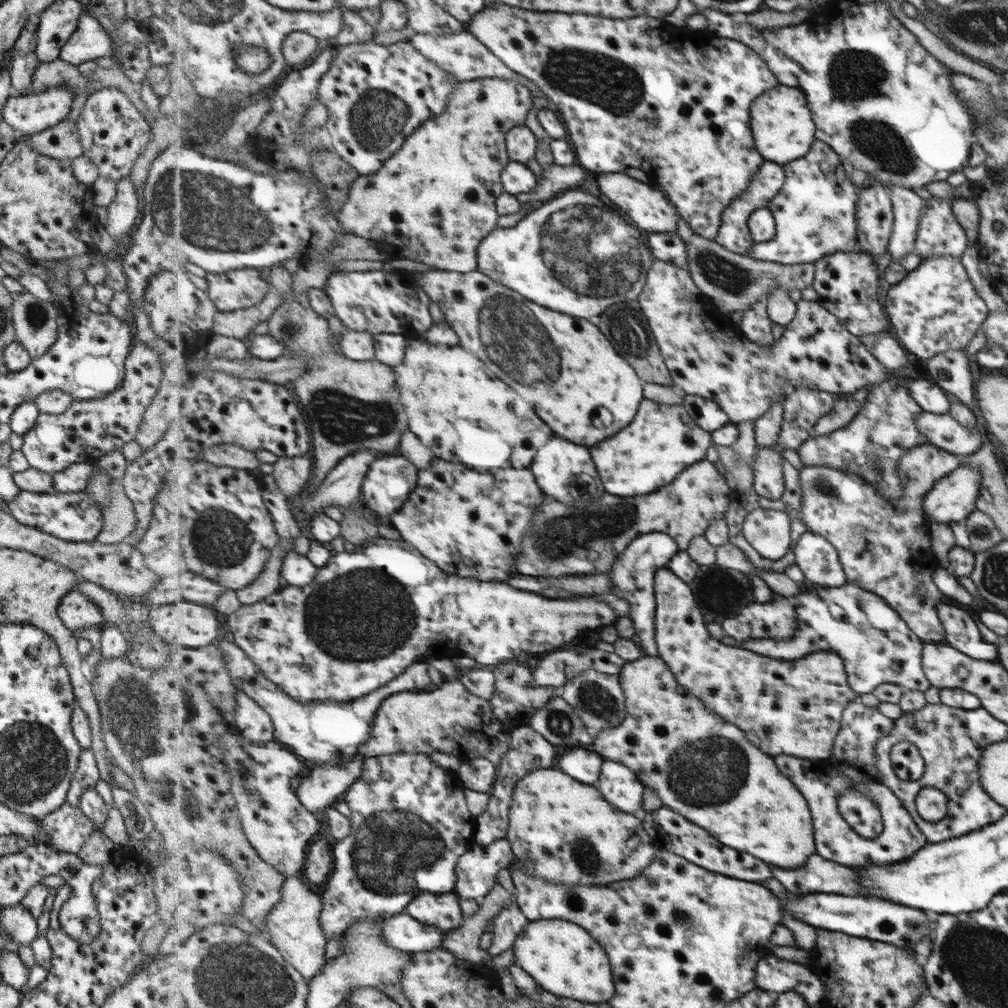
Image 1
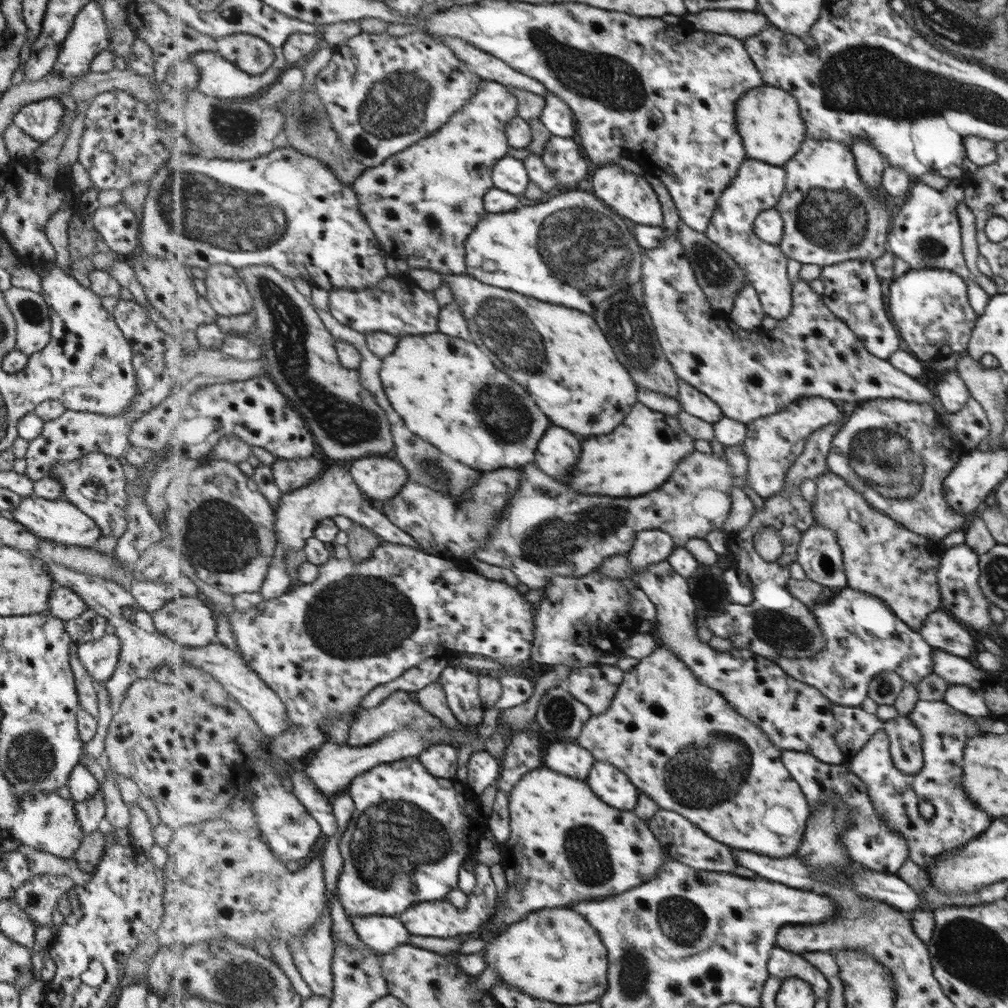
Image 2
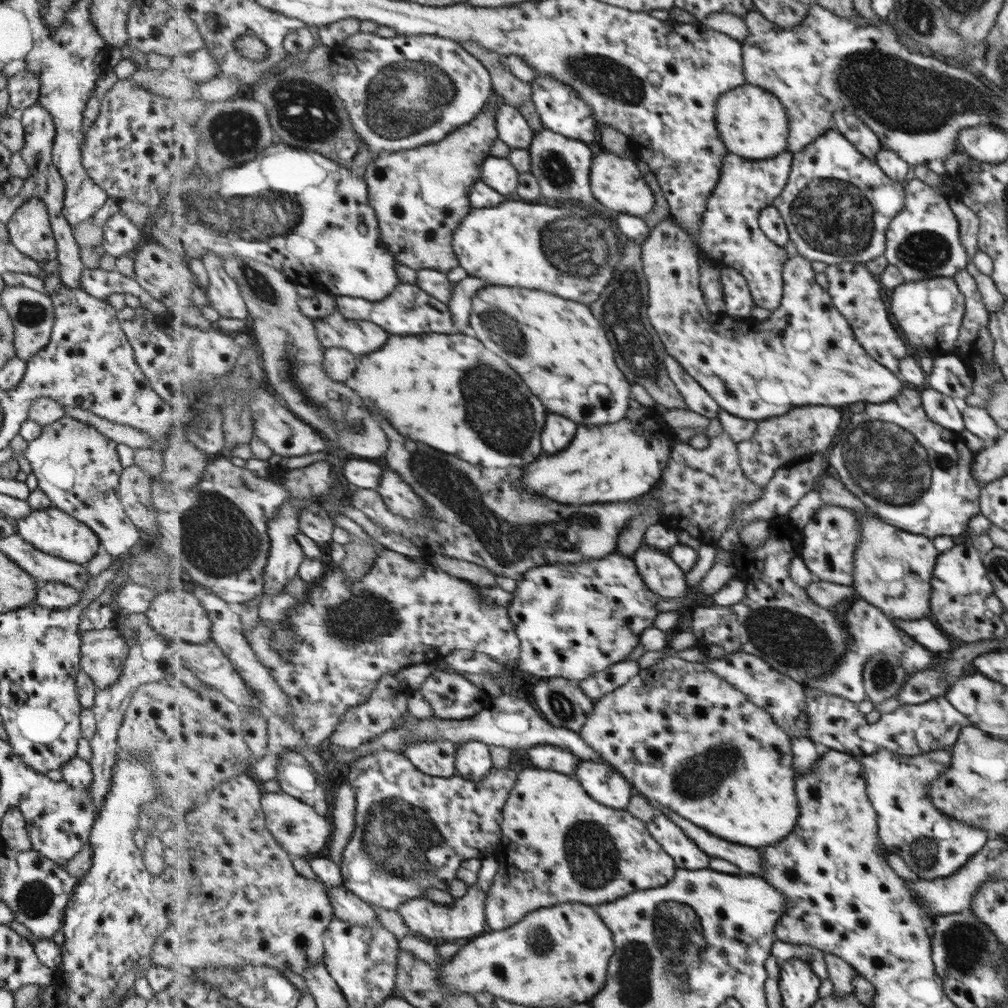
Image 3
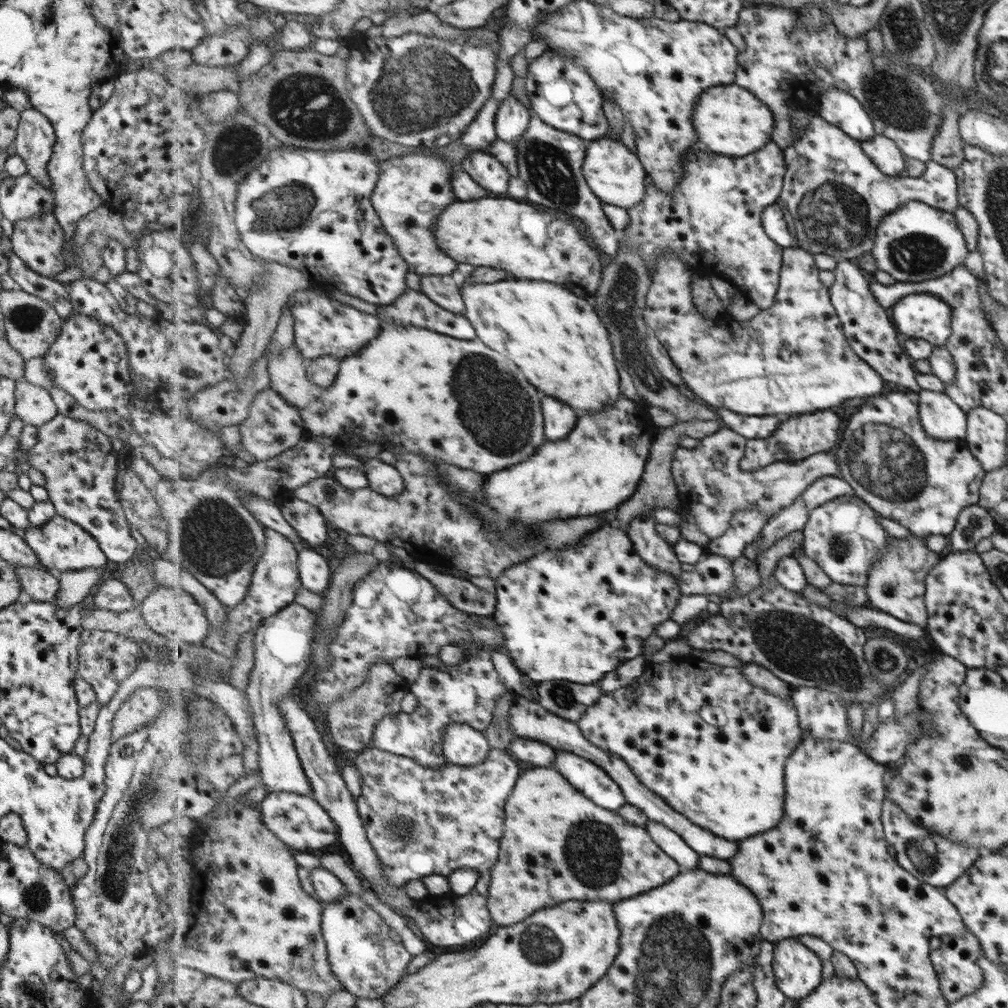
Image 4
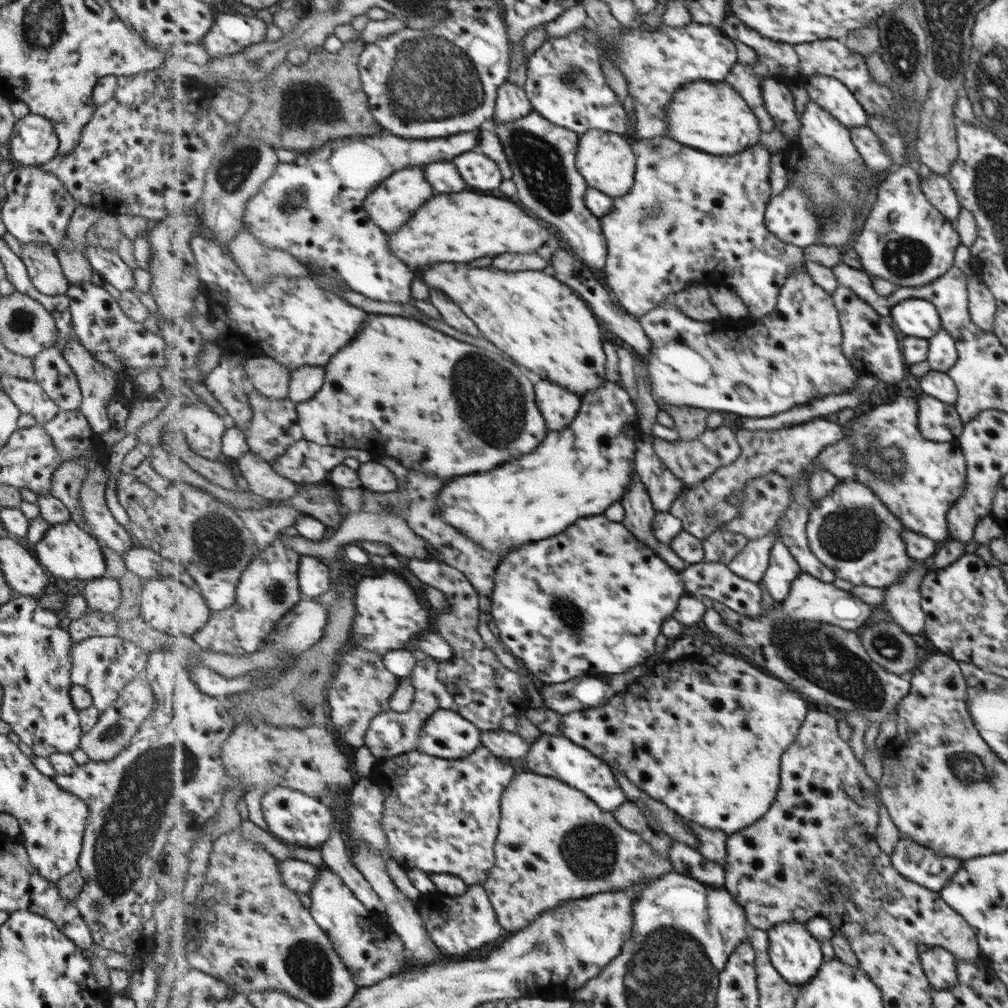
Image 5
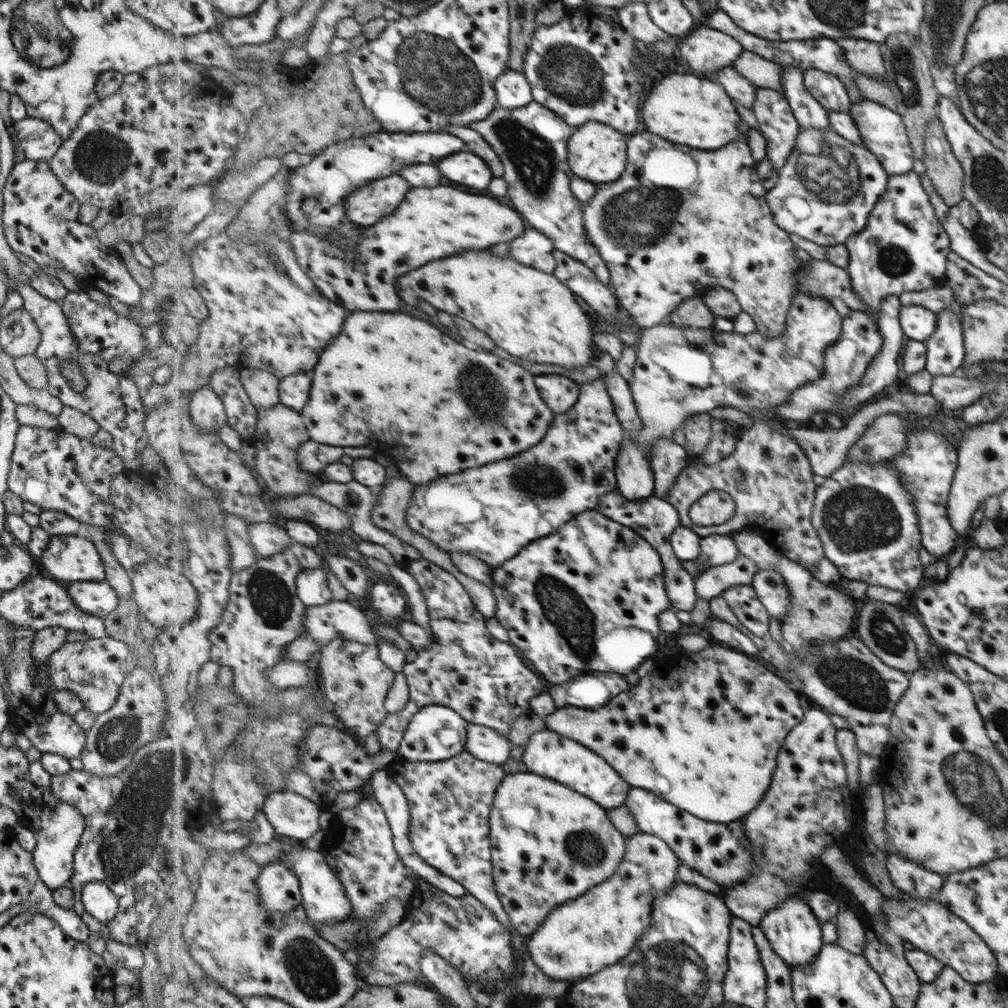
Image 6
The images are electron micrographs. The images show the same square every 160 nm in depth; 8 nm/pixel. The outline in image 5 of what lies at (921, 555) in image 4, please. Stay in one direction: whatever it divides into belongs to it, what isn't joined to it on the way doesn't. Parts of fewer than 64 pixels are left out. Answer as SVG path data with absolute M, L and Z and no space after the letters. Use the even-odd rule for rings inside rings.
M913 561L912 570L899 583L882 587L883 602L889 618L907 635L921 634L923 613L919 610L919 582L927 572L927 561Z

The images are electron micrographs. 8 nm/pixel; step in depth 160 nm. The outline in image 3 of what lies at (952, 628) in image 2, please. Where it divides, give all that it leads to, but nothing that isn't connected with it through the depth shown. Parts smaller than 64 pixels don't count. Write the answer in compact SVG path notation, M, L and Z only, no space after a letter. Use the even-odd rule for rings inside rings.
M929 617L919 620L899 620L892 618L896 627L905 632L905 635L912 638L920 646L929 649L931 652L947 652L952 650L951 640L939 630L940 628Z

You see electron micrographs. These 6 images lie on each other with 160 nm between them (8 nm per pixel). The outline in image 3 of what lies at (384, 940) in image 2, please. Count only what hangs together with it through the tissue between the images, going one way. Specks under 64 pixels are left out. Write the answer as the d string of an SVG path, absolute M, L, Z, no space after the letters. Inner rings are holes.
M342 884L327 886L332 899L336 918L348 920L353 926L363 928L379 921L379 915L369 903L361 900L354 892Z

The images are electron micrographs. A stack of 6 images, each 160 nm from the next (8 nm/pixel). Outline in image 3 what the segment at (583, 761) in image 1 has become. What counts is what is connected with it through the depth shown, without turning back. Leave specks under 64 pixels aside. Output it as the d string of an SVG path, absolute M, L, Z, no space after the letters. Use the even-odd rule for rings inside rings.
M537 744L527 749L529 759L537 768L553 768L561 774L575 774L575 770L582 761L573 751L557 745Z

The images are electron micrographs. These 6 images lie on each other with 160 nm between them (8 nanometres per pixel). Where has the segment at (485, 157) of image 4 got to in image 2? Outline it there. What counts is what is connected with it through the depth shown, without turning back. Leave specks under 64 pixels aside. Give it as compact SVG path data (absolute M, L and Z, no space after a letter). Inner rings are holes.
M509 155L495 164L492 177L495 187L514 195L523 194L531 179L524 162Z

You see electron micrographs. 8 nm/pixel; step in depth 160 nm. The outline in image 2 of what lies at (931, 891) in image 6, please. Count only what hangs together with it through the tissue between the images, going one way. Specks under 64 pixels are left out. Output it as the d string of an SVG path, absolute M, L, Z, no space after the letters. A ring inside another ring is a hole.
M918 700L906 717L912 725L921 733L920 745L922 748L922 767L915 774L901 774L892 765L890 752L888 750L888 736L883 730L877 730L864 746L856 752L851 759L847 759L847 768L865 784L871 804L876 813L886 820L886 823L897 830L908 842L908 859L913 861L920 868L933 867L941 855L947 855L949 851L960 850L981 834L991 824L990 816L986 815L968 796L964 793L963 786L963 756L964 747L969 739L984 730L978 729L979 717L970 717L962 712L951 708L946 702ZM919 802L929 802L933 805L934 815L931 820L925 820L918 813Z

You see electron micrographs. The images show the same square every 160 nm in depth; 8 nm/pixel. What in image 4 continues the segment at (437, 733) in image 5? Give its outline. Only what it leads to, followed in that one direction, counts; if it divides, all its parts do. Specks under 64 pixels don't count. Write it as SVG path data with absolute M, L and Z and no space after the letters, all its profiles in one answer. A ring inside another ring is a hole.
M450 724L444 732L443 743L448 762L477 766L488 758L490 742L483 730L469 724Z

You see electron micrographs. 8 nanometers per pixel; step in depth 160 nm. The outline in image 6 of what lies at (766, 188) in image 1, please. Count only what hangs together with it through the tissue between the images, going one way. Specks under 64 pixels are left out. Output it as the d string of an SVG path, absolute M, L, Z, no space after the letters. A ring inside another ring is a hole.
M743 121L742 127L744 130L742 130L740 138L717 151L693 150L689 146L673 144L662 136L655 136L655 134L641 128L638 132L629 135L628 168L625 169L621 178L612 183L599 185L593 200L584 202L585 228L589 240L592 240L592 243L599 249L601 256L611 270L612 289L618 302L639 327L647 329L663 322L685 300L697 297L705 286L722 286L734 292L742 309L753 318L759 332L775 338L777 335L784 335L784 332L787 331L788 312L792 308L798 285L798 271L801 270L801 262L795 256L798 246L793 242L790 232L776 223L772 208L767 204L768 200L765 200L765 190L759 192L759 198L753 194L753 192L757 192L757 186L753 190L745 190L745 188L751 188L751 172L757 172L759 162L753 158L753 168L751 168L751 147L749 137L747 137L749 128Z

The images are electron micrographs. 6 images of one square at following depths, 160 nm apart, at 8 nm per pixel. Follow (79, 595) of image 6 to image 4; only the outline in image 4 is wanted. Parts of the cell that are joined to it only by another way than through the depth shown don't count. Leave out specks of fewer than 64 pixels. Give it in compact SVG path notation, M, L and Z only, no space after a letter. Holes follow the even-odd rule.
M106 576L94 588L90 605L101 610L113 612L126 611L138 606L134 603L133 597L131 597L125 585L120 580L115 580L109 576Z

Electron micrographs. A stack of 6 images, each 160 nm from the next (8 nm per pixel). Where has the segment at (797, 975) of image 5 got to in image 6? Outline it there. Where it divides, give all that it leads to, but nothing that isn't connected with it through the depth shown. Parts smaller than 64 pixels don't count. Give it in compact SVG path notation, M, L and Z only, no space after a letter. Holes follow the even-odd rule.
M792 894L775 910L769 911L761 921L760 927L771 941L776 953L790 966L807 966L812 963L824 947L823 925L817 918L807 899Z

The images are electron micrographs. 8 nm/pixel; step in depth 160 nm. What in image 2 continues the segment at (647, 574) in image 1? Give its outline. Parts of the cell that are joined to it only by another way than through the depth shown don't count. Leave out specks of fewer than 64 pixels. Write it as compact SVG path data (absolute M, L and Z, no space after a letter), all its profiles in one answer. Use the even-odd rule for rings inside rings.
M654 529L639 532L628 553L631 567L636 571L636 578L651 564L668 561L676 547L675 538L666 531Z

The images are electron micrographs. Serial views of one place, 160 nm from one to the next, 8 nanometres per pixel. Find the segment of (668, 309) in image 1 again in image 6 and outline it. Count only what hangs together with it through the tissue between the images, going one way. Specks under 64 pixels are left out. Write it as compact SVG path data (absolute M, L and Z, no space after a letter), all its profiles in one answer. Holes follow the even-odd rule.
M795 294L791 311L788 312L788 328L784 335L768 337L758 330L742 335L729 331L722 332L715 327L678 327L667 316L658 325L643 328L643 336L638 344L637 359L633 367L633 379L629 382L644 428L636 434L626 434L616 471L618 490L629 501L643 501L654 495L656 490L656 473L652 461L648 459L652 444L657 439L673 439L675 430L683 429L684 422L693 415L712 413L716 408L732 406L749 413L759 408L773 416L776 408L792 400L792 394L812 380L819 380L825 374L825 361L828 348L832 347L840 336L841 320L833 304L825 298ZM735 382L742 382L749 389L747 395L739 395L733 390Z

